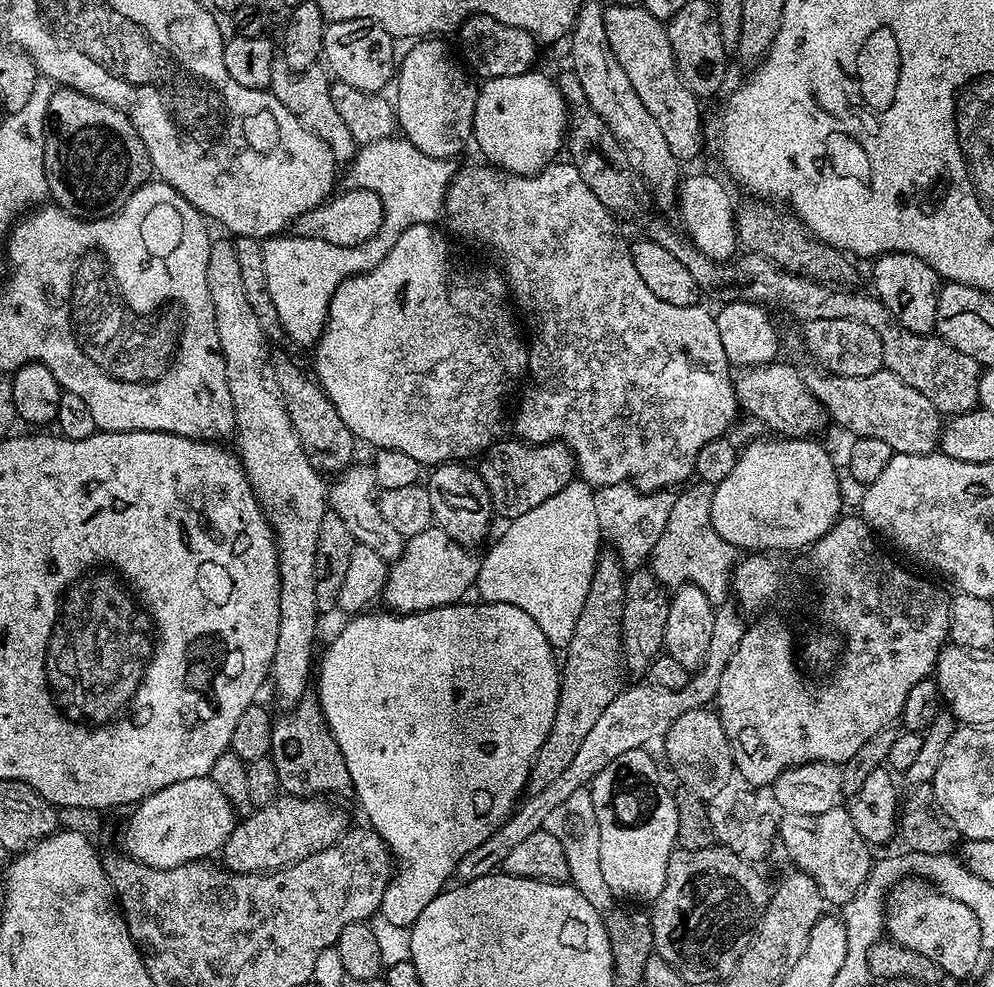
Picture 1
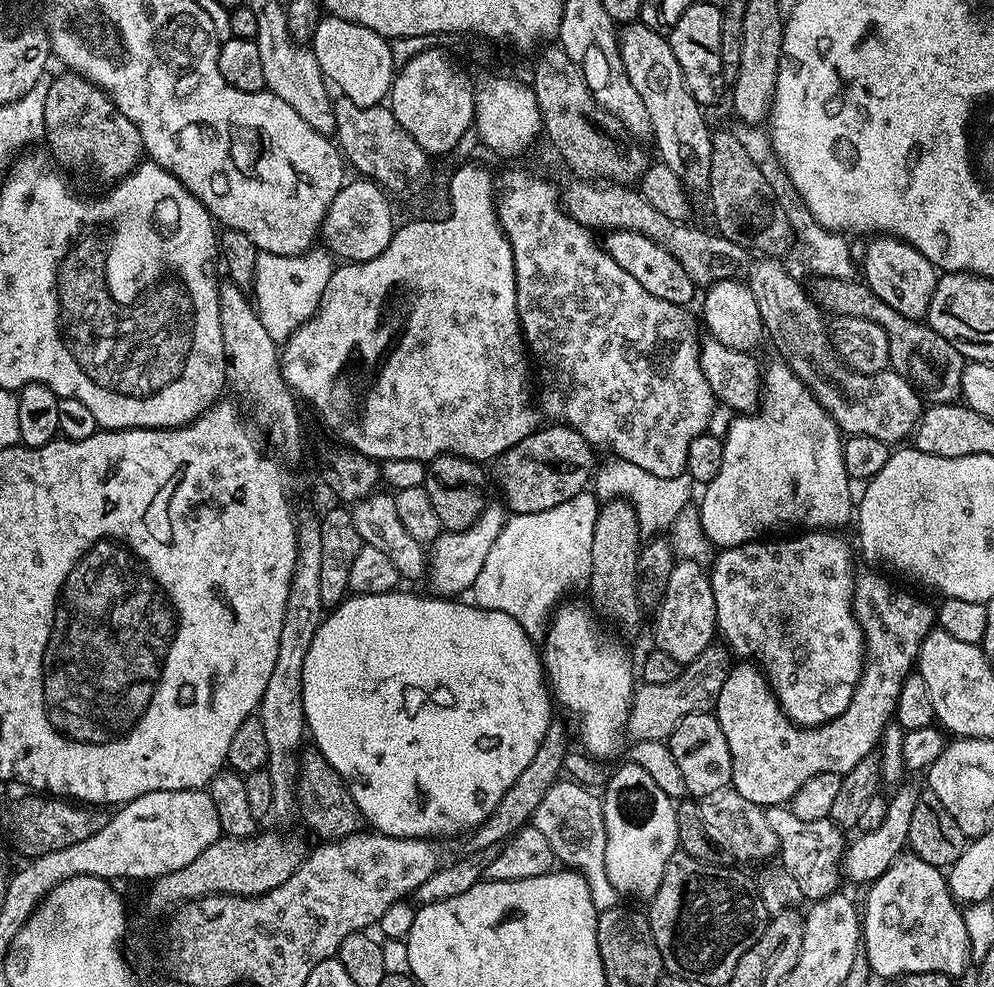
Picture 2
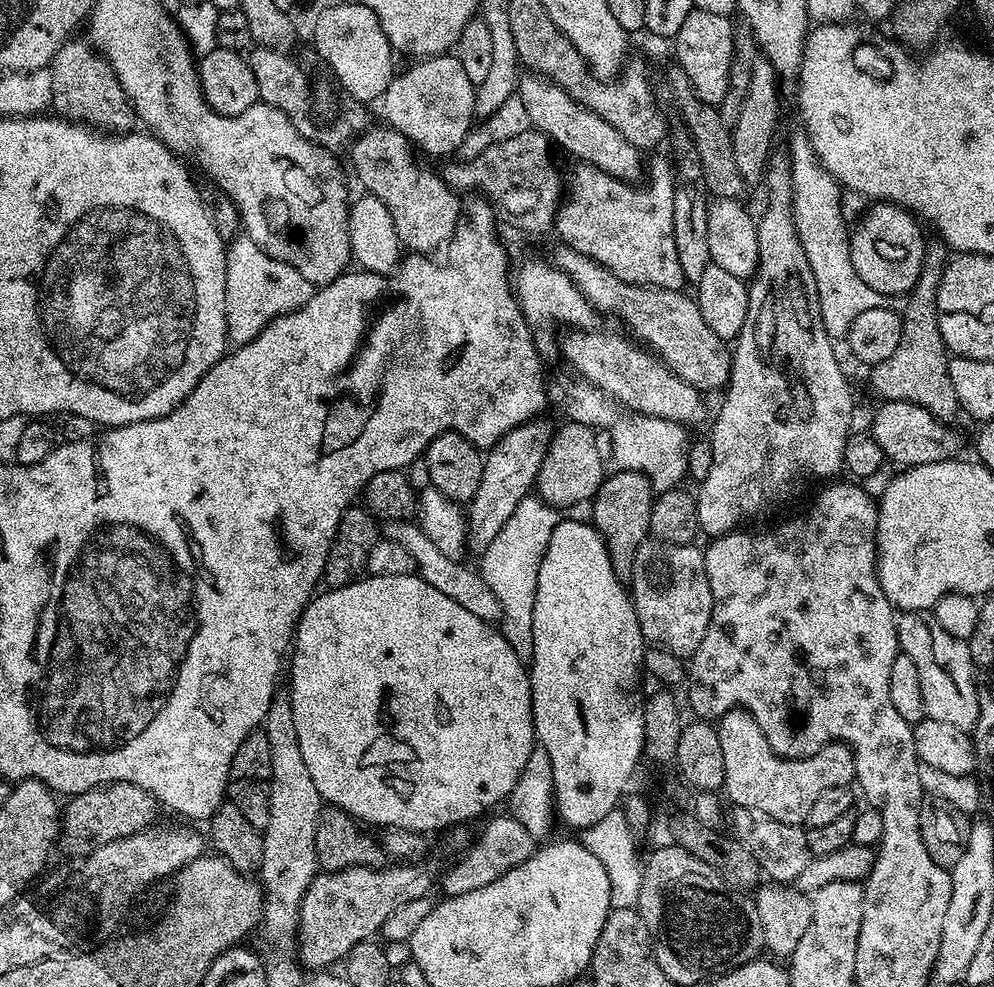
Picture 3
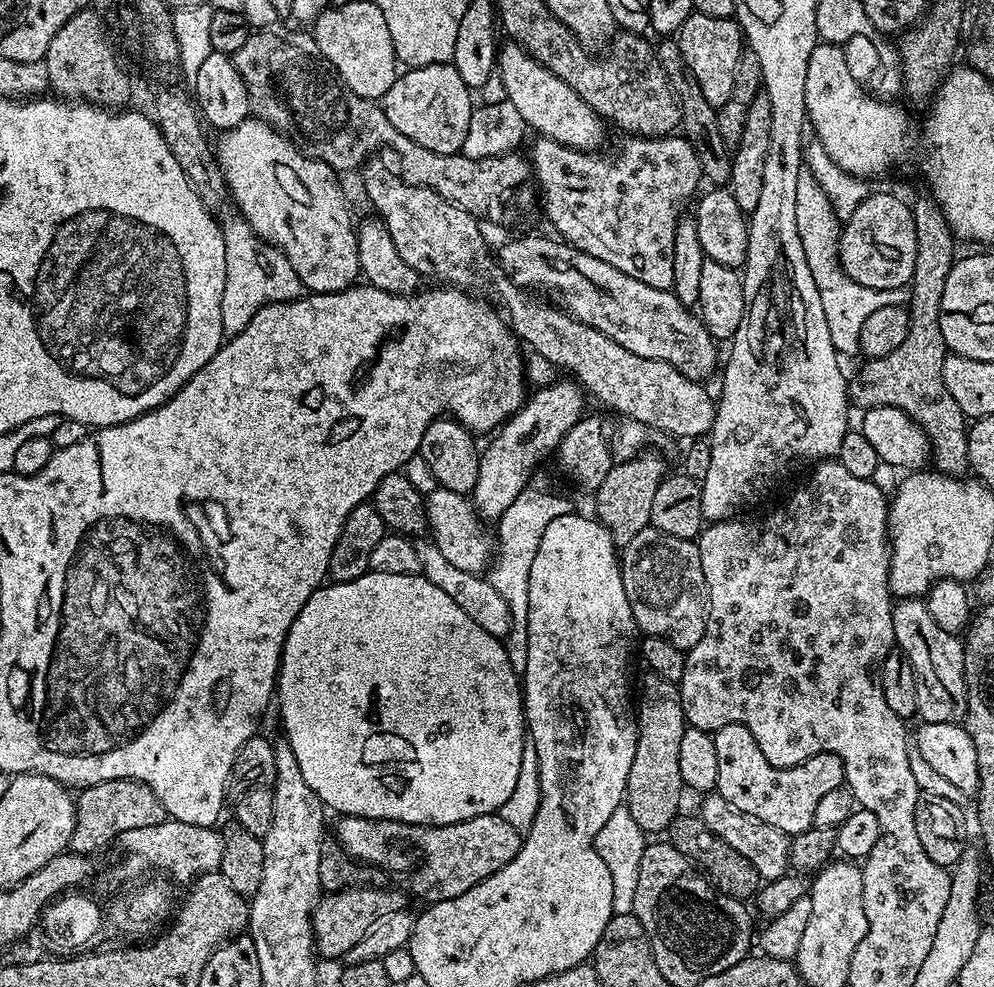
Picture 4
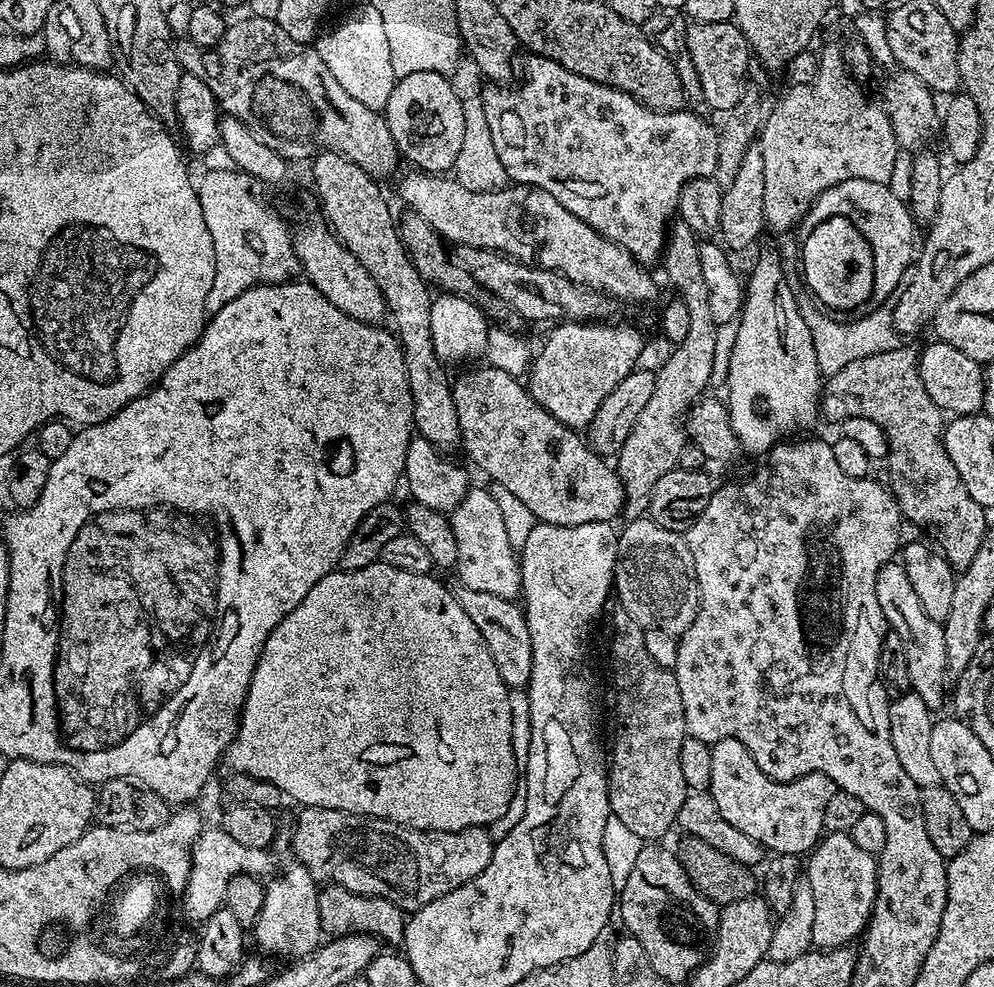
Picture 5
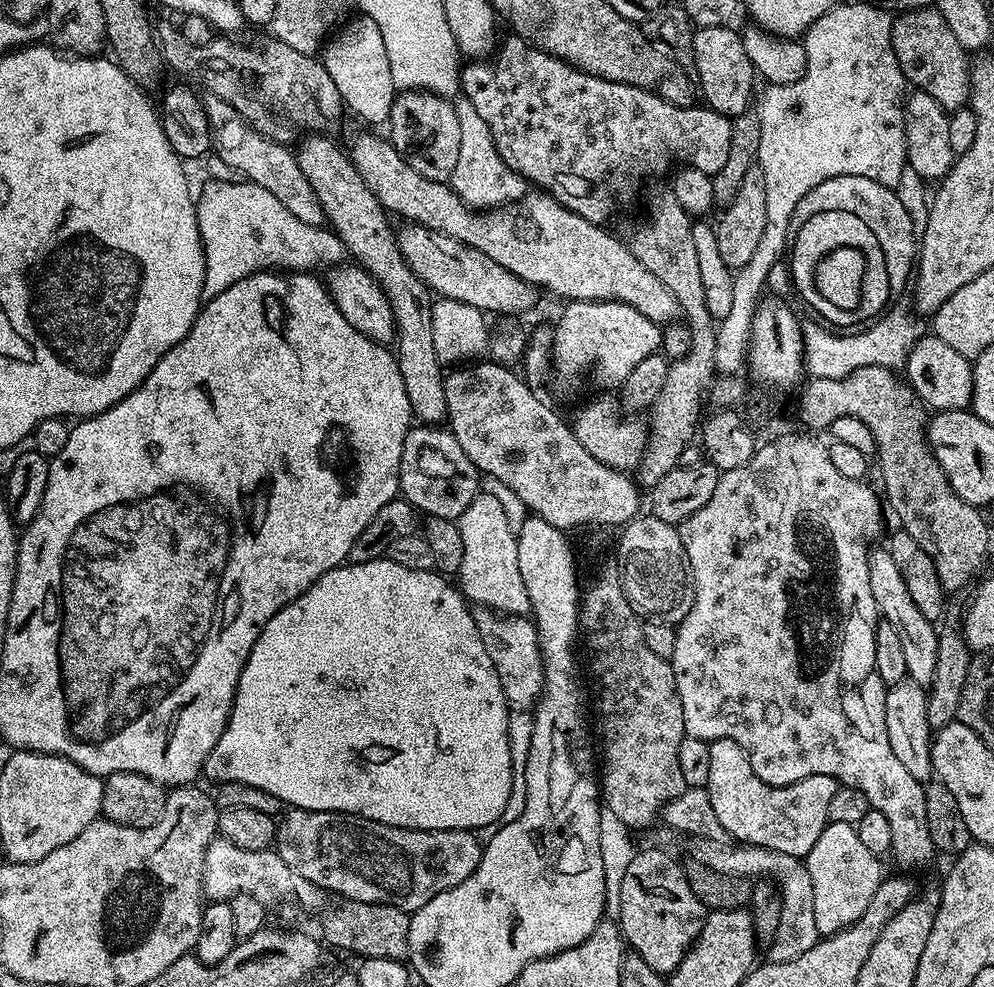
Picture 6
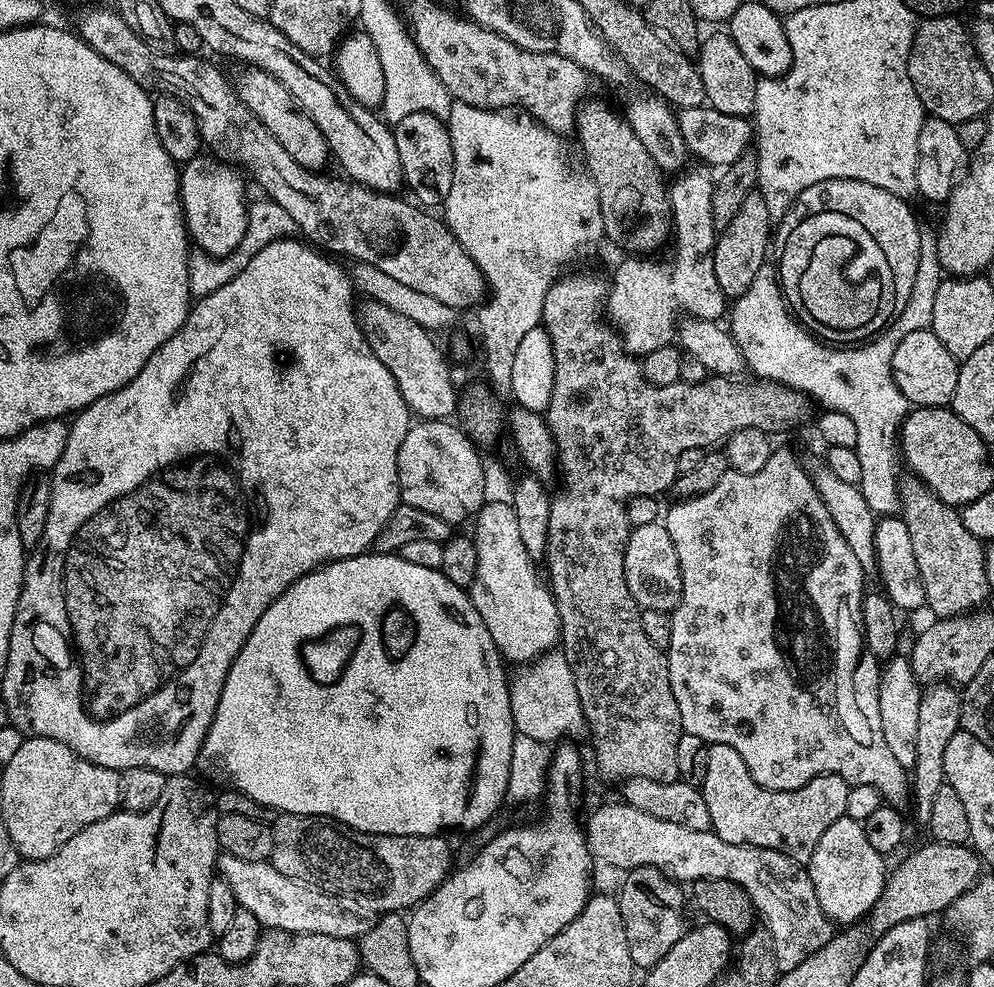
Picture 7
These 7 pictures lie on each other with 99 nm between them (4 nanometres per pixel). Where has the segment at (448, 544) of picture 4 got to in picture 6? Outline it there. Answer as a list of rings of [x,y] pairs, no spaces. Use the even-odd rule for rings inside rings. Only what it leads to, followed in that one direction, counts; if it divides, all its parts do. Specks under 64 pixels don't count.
[[[481,490],[458,517],[462,534],[462,566],[458,584],[473,605],[500,614],[524,614],[529,611],[526,586],[518,571],[518,546],[514,526],[506,518],[495,491]]]

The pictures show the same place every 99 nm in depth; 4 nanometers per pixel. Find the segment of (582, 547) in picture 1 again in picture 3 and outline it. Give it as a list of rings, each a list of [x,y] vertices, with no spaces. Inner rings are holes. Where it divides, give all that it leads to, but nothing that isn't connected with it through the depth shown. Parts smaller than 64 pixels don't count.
[[[525,498],[516,507],[514,514],[510,514],[506,526],[498,530],[498,538],[494,538],[494,542],[490,542],[488,549],[479,557],[478,571],[486,586],[494,594],[494,598],[497,599],[504,637],[510,642],[520,659],[525,662],[531,661],[534,646],[532,615],[538,570],[544,552],[548,549],[550,538],[561,519],[561,513],[552,505],[544,503],[539,498]]]

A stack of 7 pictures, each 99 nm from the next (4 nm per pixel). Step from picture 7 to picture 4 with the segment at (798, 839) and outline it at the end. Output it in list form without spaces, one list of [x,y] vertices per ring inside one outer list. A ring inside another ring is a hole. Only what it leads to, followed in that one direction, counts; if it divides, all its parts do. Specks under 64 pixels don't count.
[[[741,724],[722,726],[714,733],[714,754],[718,758],[718,782],[715,791],[732,808],[737,808],[743,816],[753,816],[755,820],[769,824],[783,832],[789,838],[801,836],[814,825],[814,812],[818,810],[818,802],[824,795],[830,794],[830,790],[841,787],[844,784],[844,764],[829,752],[810,758],[805,764],[799,764],[793,768],[775,768],[770,762],[766,762],[766,754],[758,750],[758,742],[754,742],[754,734],[746,730]]]

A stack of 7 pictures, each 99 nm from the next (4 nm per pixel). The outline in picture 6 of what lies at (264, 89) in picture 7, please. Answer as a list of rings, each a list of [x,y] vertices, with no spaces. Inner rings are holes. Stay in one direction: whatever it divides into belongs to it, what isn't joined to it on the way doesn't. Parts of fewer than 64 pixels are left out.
[[[308,134],[299,141],[300,149],[294,155],[306,182],[314,186],[314,192],[323,206],[325,219],[331,224],[338,240],[348,248],[367,271],[375,275],[376,281],[388,296],[392,313],[396,319],[394,348],[400,361],[402,382],[406,386],[406,398],[410,398],[412,415],[417,421],[436,426],[447,417],[445,373],[434,352],[431,334],[433,293],[419,278],[413,276],[403,256],[396,253],[389,217],[373,192],[362,182],[362,174],[353,166],[351,155],[344,152],[328,134]]]

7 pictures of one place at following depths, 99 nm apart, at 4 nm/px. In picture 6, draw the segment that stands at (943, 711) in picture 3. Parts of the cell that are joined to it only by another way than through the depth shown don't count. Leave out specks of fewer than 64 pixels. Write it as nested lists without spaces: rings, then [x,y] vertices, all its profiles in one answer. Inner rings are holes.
[[[869,547],[868,569],[870,570],[870,594],[874,594],[876,611],[883,619],[890,622],[890,626],[894,626],[894,630],[898,630],[898,635],[902,638],[902,654],[906,657],[906,670],[908,671],[907,679],[925,686],[931,685],[934,678],[934,662],[938,658],[938,642],[940,641],[937,625],[928,620],[926,614],[922,614],[922,610],[918,610],[918,606],[914,606],[914,600],[910,598],[910,592],[906,590],[906,582],[902,582],[901,571],[895,565],[894,558],[888,553],[887,547]]]

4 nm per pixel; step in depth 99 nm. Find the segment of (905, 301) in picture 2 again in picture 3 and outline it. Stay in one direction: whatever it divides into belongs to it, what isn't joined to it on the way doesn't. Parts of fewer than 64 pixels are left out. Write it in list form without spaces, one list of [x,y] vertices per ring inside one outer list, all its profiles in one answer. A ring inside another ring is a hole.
[[[876,202],[871,206],[873,208],[859,221],[860,232],[856,232],[856,248],[852,248],[852,258],[867,286],[887,298],[903,297],[911,292],[924,269],[926,239],[920,233],[921,225],[907,209],[887,202]]]

